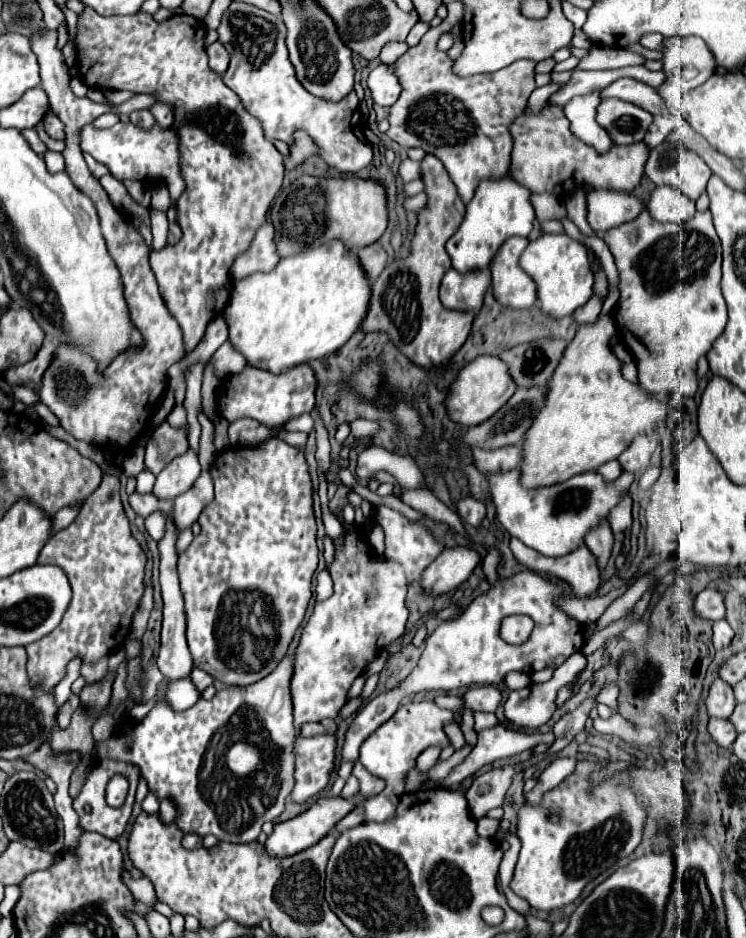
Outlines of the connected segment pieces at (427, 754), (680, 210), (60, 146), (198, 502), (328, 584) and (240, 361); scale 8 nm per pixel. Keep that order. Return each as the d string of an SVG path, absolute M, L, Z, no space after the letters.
M428 748L428 750L424 750L420 756L418 756L418 760L416 760L416 768L418 768L418 772L428 772L436 762L438 762L438 754L440 754L440 750L438 748Z
M658 186L650 194L650 200L646 204L646 210L656 222L686 222L696 214L694 200L680 194L678 190L672 190L672 186Z
M41 120L36 126L35 129L40 137L40 139L46 144L47 148L51 151L63 152L65 149L65 142L62 140L54 140L48 136L44 130L44 125Z
M202 470L200 478L194 482L194 486L184 492L182 496L174 498L174 510L172 510L172 522L176 526L178 532L192 528L192 524L198 520L200 512L204 510L204 506L212 500L214 488L212 488L212 480L208 470Z
M322 570L322 572L318 574L316 594L318 594L318 596L316 596L318 602L322 602L322 600L326 600L326 598L332 596L332 578L330 578L330 574L328 574L326 570Z
M230 342L222 344L212 356L214 356L214 358L208 360L208 366L212 366L214 376L218 376L220 380L222 380L226 374L234 374L234 372L246 368L244 356L242 356L240 352L236 352Z

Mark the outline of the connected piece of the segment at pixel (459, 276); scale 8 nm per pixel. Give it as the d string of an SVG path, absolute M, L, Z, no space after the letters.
M450 268L442 278L440 300L448 308L478 314L488 286L490 286L490 268L472 270L466 274Z

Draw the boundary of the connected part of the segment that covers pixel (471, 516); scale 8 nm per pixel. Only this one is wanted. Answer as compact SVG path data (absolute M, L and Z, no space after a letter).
M464 498L464 500L458 502L456 512L458 512L458 516L460 516L462 522L478 528L480 522L484 520L484 516L486 516L486 506L482 502L474 500L474 498Z

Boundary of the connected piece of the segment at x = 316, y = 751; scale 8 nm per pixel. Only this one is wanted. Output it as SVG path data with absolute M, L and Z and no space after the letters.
M296 734L294 758L294 788L288 800L294 804L304 804L330 782L336 758L336 734L318 734L312 738Z

